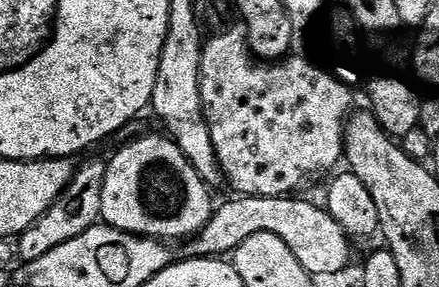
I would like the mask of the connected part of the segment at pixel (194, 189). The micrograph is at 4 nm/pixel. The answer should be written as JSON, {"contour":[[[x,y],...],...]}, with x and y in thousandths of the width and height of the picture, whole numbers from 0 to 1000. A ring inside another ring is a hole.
{"contour":[[[380,470],[319,477],[312,491],[278,509],[257,540],[255,561],[244,564],[244,582],[241,624],[232,638],[232,735],[228,739],[239,784],[255,784],[280,812],[303,812],[310,826],[351,826],[376,847],[403,847],[401,840],[417,843],[421,833],[444,826],[483,760],[485,676],[474,648],[460,638],[460,624],[451,624],[451,596],[442,596],[442,582],[424,568],[424,540],[405,526],[392,481]]]}

